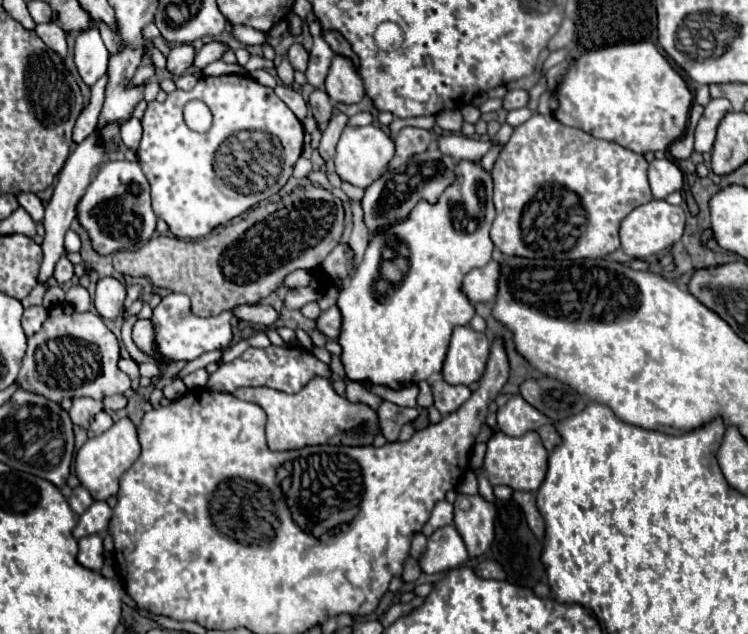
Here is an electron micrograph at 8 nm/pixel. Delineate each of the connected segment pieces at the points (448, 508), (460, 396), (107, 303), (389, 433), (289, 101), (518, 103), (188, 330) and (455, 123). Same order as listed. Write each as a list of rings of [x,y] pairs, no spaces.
[[[446,500],[438,502],[438,504],[434,506],[432,514],[430,514],[430,520],[424,524],[422,532],[424,532],[426,536],[430,536],[436,528],[442,528],[442,526],[452,524],[452,512],[454,512],[454,506],[452,506],[452,504],[448,504]]]
[[[436,380],[432,384],[432,394],[434,394],[434,406],[442,416],[456,412],[468,398],[470,398],[470,388],[468,386],[452,386],[444,380]]]
[[[116,278],[98,280],[96,294],[94,294],[94,306],[96,306],[96,312],[104,320],[116,320],[122,314],[124,298],[126,298],[126,286],[120,280]]]
[[[382,400],[382,404],[378,406],[378,416],[380,416],[380,428],[382,428],[384,438],[388,442],[396,442],[400,428],[404,424],[412,422],[418,415],[419,412],[416,408],[402,408],[392,402]]]
[[[277,85],[274,88],[276,95],[294,112],[299,120],[303,120],[308,114],[308,104],[306,100],[291,87]]]
[[[510,90],[506,96],[504,96],[504,108],[506,110],[516,110],[516,108],[524,108],[530,100],[530,94],[528,90]]]
[[[168,294],[162,302],[154,308],[152,322],[156,324],[156,344],[160,344],[160,352],[164,352],[170,360],[184,360],[190,362],[204,352],[210,350],[224,350],[232,342],[232,326],[230,326],[230,310],[218,316],[200,318],[190,312],[190,298],[184,294]]]
[[[444,110],[436,114],[436,126],[444,132],[460,132],[462,128],[462,114],[460,110]]]

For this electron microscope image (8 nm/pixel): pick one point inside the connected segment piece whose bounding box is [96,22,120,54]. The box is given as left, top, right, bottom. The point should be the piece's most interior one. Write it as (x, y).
(106, 32)

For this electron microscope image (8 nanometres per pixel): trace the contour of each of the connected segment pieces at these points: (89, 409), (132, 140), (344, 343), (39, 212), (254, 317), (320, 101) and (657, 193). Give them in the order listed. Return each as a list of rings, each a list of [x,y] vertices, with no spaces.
[[[76,398],[72,408],[70,408],[70,418],[74,424],[88,428],[90,420],[102,410],[102,402],[92,400],[92,398]]]
[[[132,118],[132,120],[128,120],[128,124],[122,124],[122,128],[120,128],[120,138],[122,138],[122,142],[124,142],[128,148],[136,150],[138,144],[140,144],[140,138],[142,138],[142,124],[140,124],[140,120]]]
[[[460,160],[456,162],[456,170],[454,170],[454,182],[440,194],[440,198],[432,204],[432,202],[426,202],[426,200],[420,200],[412,212],[404,218],[404,220],[398,220],[396,224],[388,226],[386,230],[380,230],[376,232],[370,242],[368,242],[368,248],[366,248],[366,254],[364,254],[364,260],[360,262],[360,266],[356,268],[354,276],[350,278],[350,282],[342,288],[340,296],[338,296],[338,308],[342,312],[342,332],[340,332],[340,346],[342,346],[342,362],[344,362],[344,368],[346,368],[346,374],[348,378],[352,380],[372,380],[374,384],[386,384],[390,388],[406,388],[406,384],[414,382],[422,382],[422,380],[428,380],[430,374],[438,374],[442,370],[442,362],[444,362],[444,356],[446,356],[446,350],[448,350],[448,342],[450,342],[450,334],[452,330],[460,324],[460,326],[466,326],[472,316],[474,316],[474,306],[468,304],[468,298],[460,292],[460,280],[476,266],[484,266],[492,260],[492,240],[490,240],[490,226],[494,222],[494,204],[492,204],[492,190],[494,190],[494,184],[492,184],[492,174],[488,170],[484,170],[478,162],[466,162],[466,160]]]
[[[20,194],[18,202],[20,202],[20,206],[24,206],[24,210],[32,216],[34,222],[42,220],[44,208],[42,208],[42,202],[40,202],[40,198],[36,194]]]
[[[256,304],[256,306],[240,306],[234,310],[234,314],[240,318],[240,320],[246,320],[246,322],[254,322],[254,324],[260,324],[262,328],[268,328],[272,326],[280,314],[272,308],[272,306],[264,306],[264,304]]]
[[[316,88],[316,90],[310,94],[308,104],[310,104],[310,108],[312,108],[312,114],[314,114],[314,118],[316,118],[318,126],[320,126],[320,130],[324,130],[326,124],[328,124],[328,120],[332,118],[332,102],[330,102],[328,94],[326,94],[324,90]]]
[[[652,160],[648,166],[648,180],[650,180],[650,188],[654,198],[666,198],[668,194],[672,194],[674,190],[682,188],[682,172],[680,168],[668,160]]]

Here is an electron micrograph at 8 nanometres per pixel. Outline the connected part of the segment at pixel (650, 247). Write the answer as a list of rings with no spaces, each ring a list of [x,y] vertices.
[[[650,200],[648,204],[642,204],[634,208],[620,226],[620,240],[622,240],[622,252],[636,260],[646,260],[648,256],[654,256],[662,250],[668,250],[672,244],[676,244],[682,238],[684,232],[684,210],[680,206],[672,206],[666,200]]]

